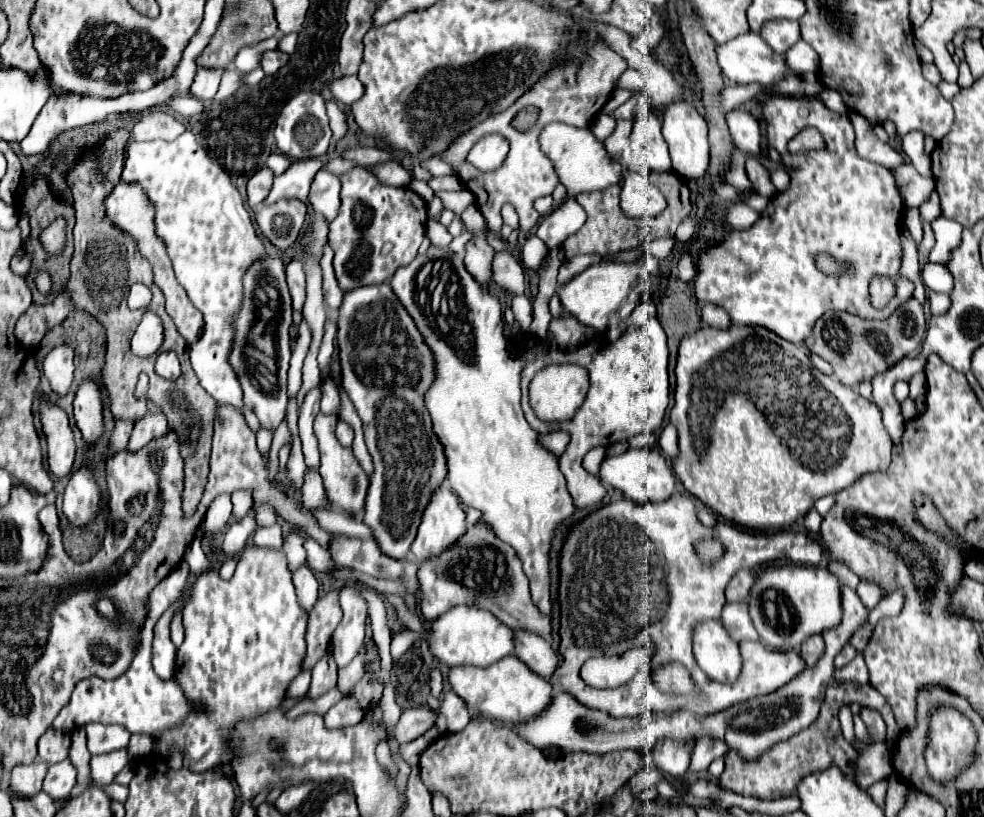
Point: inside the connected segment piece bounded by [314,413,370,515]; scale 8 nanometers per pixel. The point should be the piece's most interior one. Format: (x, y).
(346, 484)

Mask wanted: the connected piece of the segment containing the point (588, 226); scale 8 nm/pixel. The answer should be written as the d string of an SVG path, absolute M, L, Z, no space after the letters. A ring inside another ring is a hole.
M674 171L662 173L662 195L666 197L668 207L664 209L664 213L660 215L660 219L626 219L620 211L620 185L612 185L608 189L602 191L592 191L592 193L582 193L576 197L576 201L584 207L588 219L582 225L582 229L574 235L570 235L562 247L564 247L564 255L566 259L576 257L576 255L584 255L584 253L596 253L600 257L618 253L618 251L626 251L626 249L636 249L646 241L652 241L654 237L668 237L676 233L676 227L680 225L680 221L692 211L692 203L690 203L690 191L684 185L686 181L680 179Z

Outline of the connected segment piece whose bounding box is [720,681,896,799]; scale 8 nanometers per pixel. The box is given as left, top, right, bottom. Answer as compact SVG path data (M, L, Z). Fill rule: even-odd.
M832 681L826 689L826 699L822 703L822 711L820 711L818 719L808 729L800 731L798 735L794 735L786 741L776 743L774 747L764 751L758 759L742 759L738 755L738 751L730 749L724 757L726 767L724 767L724 773L720 777L720 785L726 787L726 789L732 789L736 793L758 797L758 799L780 799L780 797L794 795L794 787L796 787L800 777L804 777L812 771L824 771L830 765L838 765L848 777L852 777L856 761L858 761L858 753L842 737L842 731L840 731L838 709L844 703L846 705L858 703L858 705L866 705L870 709L878 709L886 723L896 725L888 701L872 685L860 685L860 683L854 683L854 681L846 681L846 683Z

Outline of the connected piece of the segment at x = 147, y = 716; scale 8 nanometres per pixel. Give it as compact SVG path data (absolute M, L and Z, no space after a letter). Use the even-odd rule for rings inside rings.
M178 565L154 591L150 593L150 615L144 621L144 627L140 631L140 647L136 651L136 657L130 665L130 669L120 675L116 681L102 681L98 677L90 677L80 681L74 691L70 701L60 709L58 717L50 725L50 729L58 731L76 731L88 723L102 723L102 725L122 725L132 733L156 733L168 727L176 727L186 719L190 713L190 703L182 695L182 689L178 683L172 681L162 681L154 675L152 663L150 663L150 653L152 653L152 629L156 621L162 617L166 607L174 603L182 589L188 587L188 565Z

